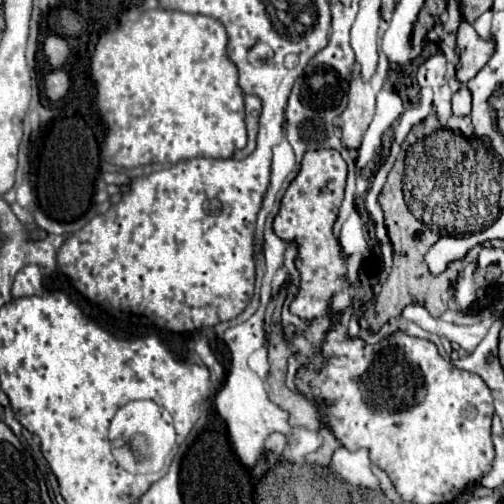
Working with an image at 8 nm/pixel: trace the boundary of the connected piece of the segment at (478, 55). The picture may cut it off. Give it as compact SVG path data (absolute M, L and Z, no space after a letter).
M462 22L458 30L458 48L460 48L460 64L456 66L456 80L468 82L490 60L494 52L494 42L482 40L474 32L474 26Z

